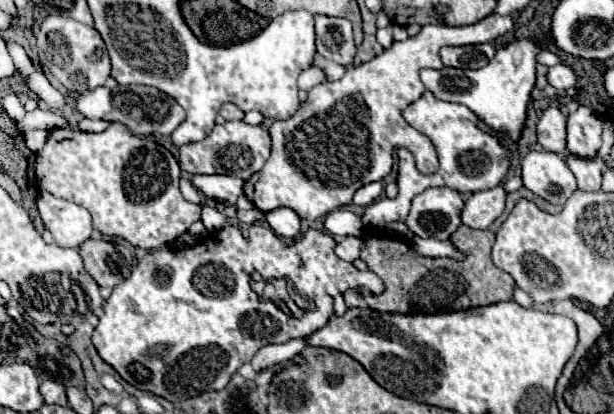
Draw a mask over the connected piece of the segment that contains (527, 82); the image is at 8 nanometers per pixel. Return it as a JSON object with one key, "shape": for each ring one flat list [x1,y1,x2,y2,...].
{"shape":[[515,39,507,45,501,45,495,53,495,57,485,65,483,69,467,69,465,75,469,81,455,81,455,69,445,67,443,71,435,69,421,69,421,81,425,89,429,89,437,99,461,103,467,105,473,113,477,113,479,119,483,119,489,127,501,133,509,133,513,141,519,139,523,123,525,123,525,111,527,101,531,97,531,89,535,85,535,71,537,71,537,55,545,49,545,41,539,39]]}

